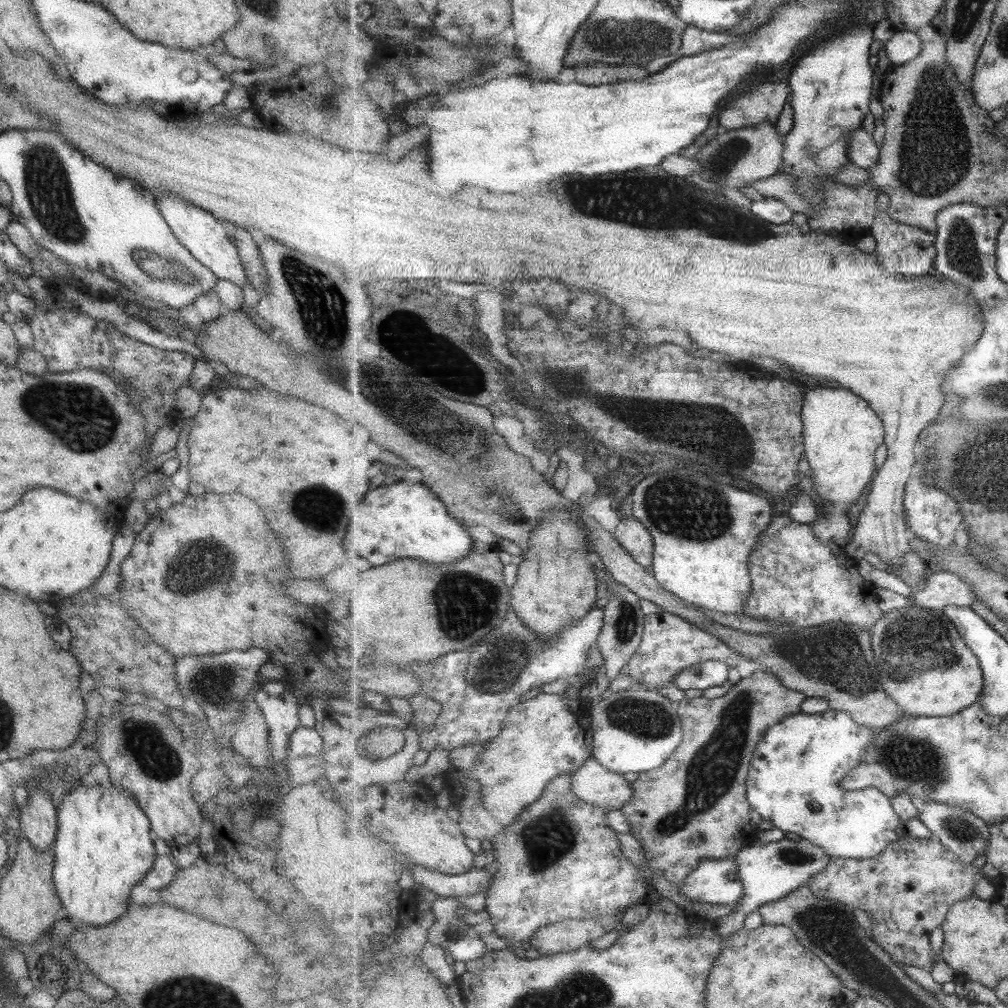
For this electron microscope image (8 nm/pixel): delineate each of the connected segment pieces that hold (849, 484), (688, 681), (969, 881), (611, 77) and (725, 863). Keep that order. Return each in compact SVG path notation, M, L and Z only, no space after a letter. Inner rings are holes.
M818 388L805 396L804 422L808 460L816 472L816 486L825 500L824 511L818 511L818 522L812 523L818 536L835 551L846 550L852 542L852 522L848 517L850 506L857 503L866 486L877 476L876 454L887 444L885 420L874 410L870 401L852 390Z
M720 660L701 662L683 670L677 676L675 684L684 691L692 690L692 688L706 690L706 688L722 686L730 680L730 668L731 666Z
M905 835L876 858L834 858L828 870L818 875L811 887L820 898L839 900L855 908L865 909L874 918L874 940L890 953L898 964L911 964L931 972L936 964L934 933L945 924L950 909L958 904L958 901L974 897L977 894L977 882L986 878L988 877L985 868L962 864L956 854L941 841L934 842Z
M581 64L575 70L576 80L588 86L602 86L604 84L616 84L622 81L644 80L650 75L647 67L636 65Z
M736 858L706 860L701 868L680 887L680 892L696 902L710 904L738 904L745 895Z

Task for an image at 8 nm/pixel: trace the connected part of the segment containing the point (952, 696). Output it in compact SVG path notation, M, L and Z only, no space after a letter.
M908 605L904 609L894 609L888 611L885 617L878 621L878 624L872 629L873 647L876 659L881 668L883 683L888 694L906 710L908 715L916 717L947 717L962 712L965 708L980 702L985 692L985 670L983 669L981 658L973 651L967 640L962 636L961 631L955 625L955 622L942 609L931 609L920 607L918 605Z

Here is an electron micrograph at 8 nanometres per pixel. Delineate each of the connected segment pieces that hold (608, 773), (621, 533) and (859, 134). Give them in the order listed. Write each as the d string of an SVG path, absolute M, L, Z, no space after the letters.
M596 758L575 772L574 790L580 800L609 811L622 811L636 794L633 783L622 773L606 768Z
M632 516L622 519L616 529L617 539L644 567L652 568L655 561L656 538L646 523Z
M864 127L853 130L849 142L849 157L852 162L869 170L880 162L881 149L877 138Z

